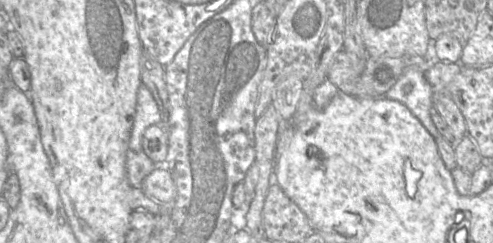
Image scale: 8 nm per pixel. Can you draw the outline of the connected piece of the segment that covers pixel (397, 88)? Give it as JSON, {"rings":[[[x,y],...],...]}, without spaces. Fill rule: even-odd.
{"rings":[[[409,66],[384,97],[399,101],[421,122],[433,138],[440,136],[430,116],[432,87],[418,66]]]}

